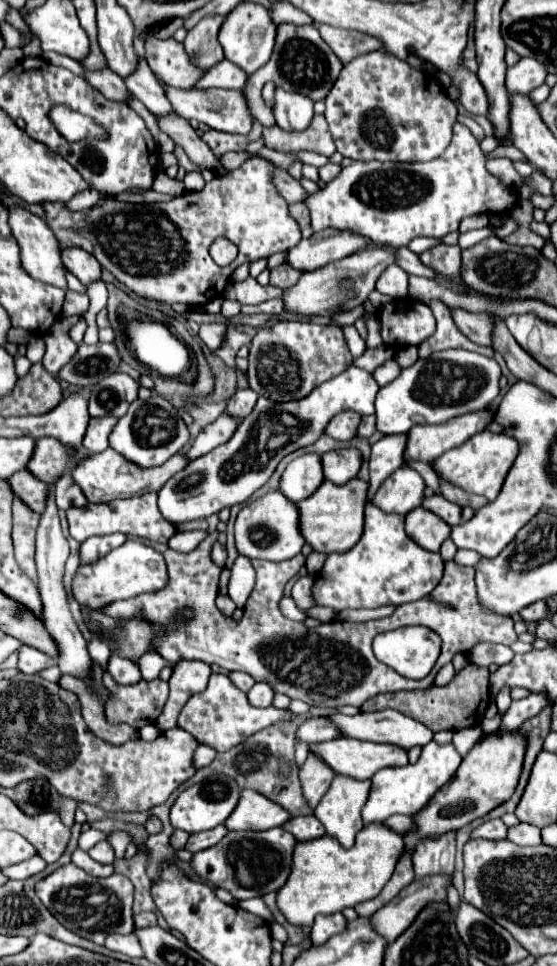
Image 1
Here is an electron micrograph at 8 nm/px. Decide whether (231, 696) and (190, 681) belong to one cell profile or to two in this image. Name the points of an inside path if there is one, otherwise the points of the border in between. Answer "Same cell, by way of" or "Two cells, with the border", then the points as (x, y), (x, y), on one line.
Two cells, with the border (177, 726), (179, 715), (187, 701), (195, 693), (200, 693), (207, 688), (211, 673), (214, 671)

